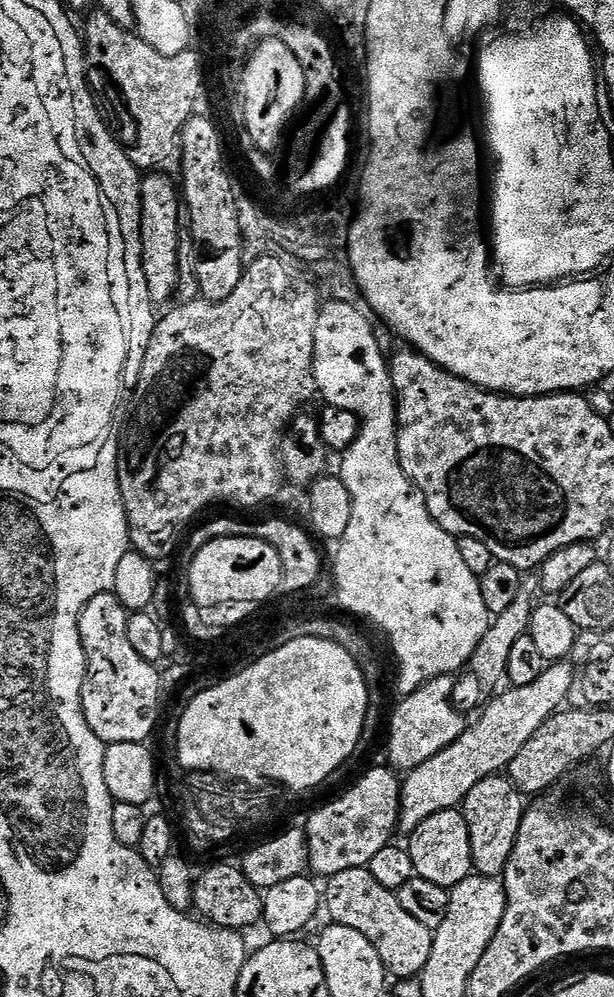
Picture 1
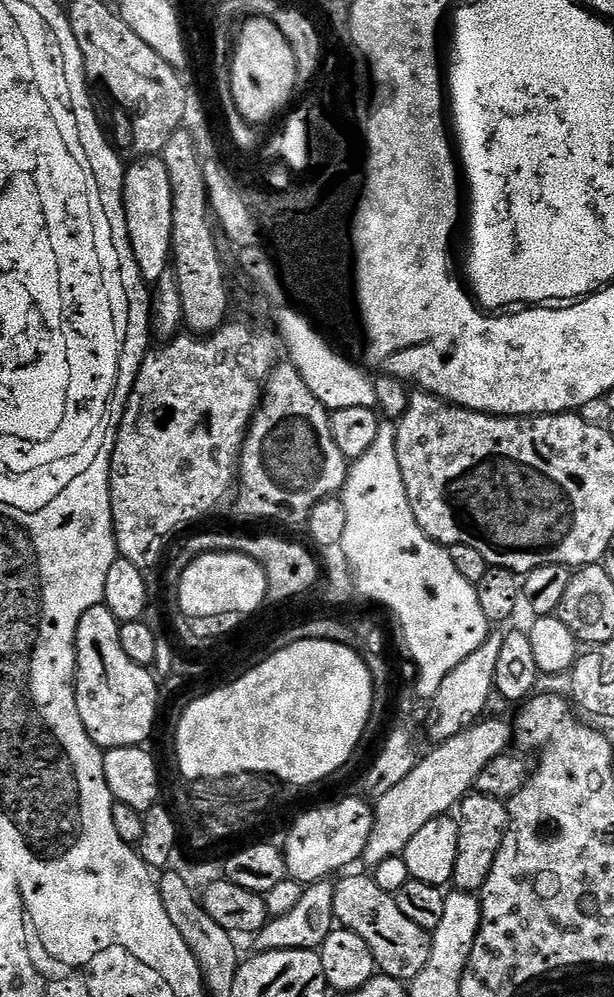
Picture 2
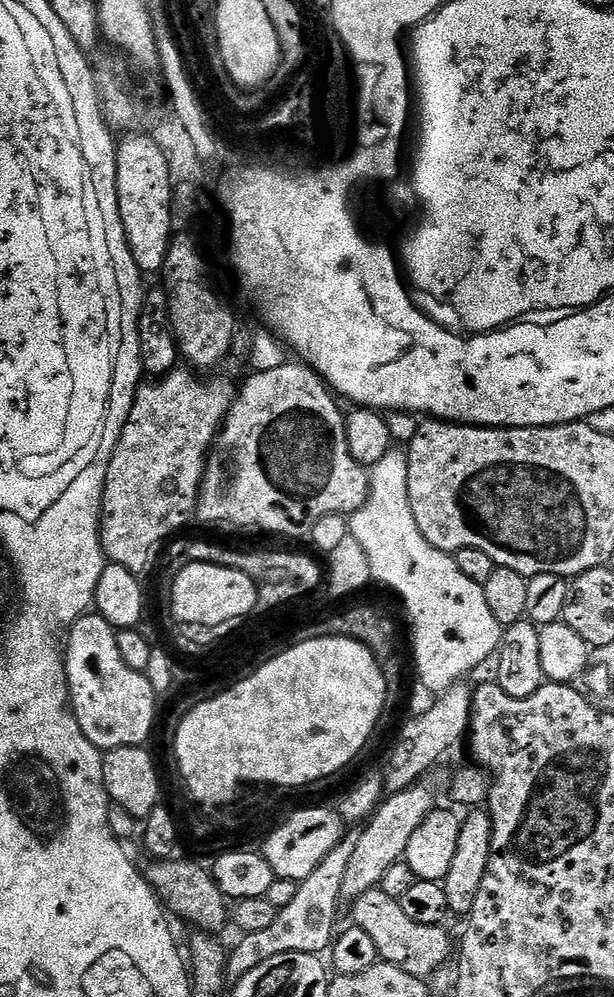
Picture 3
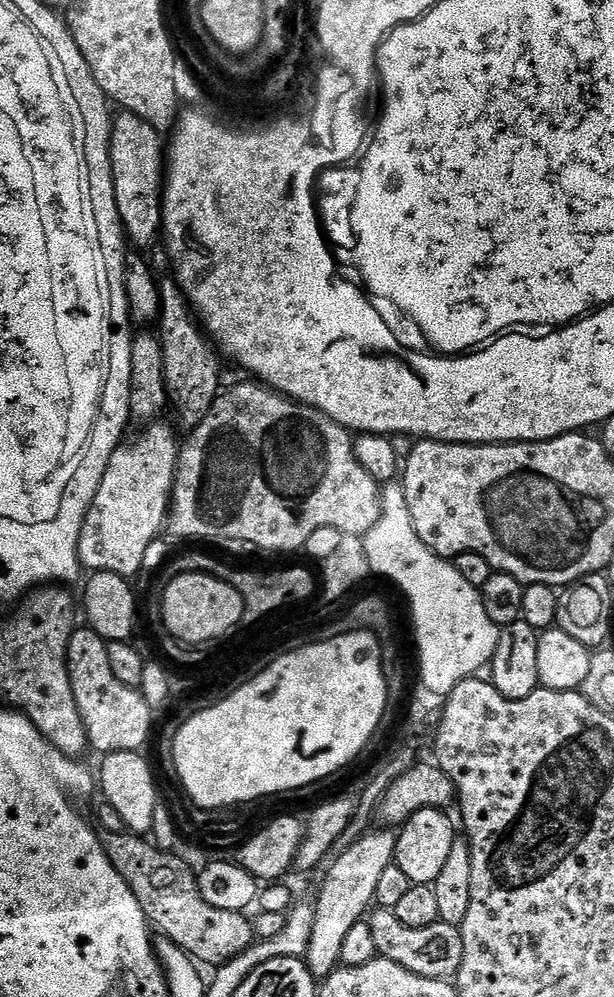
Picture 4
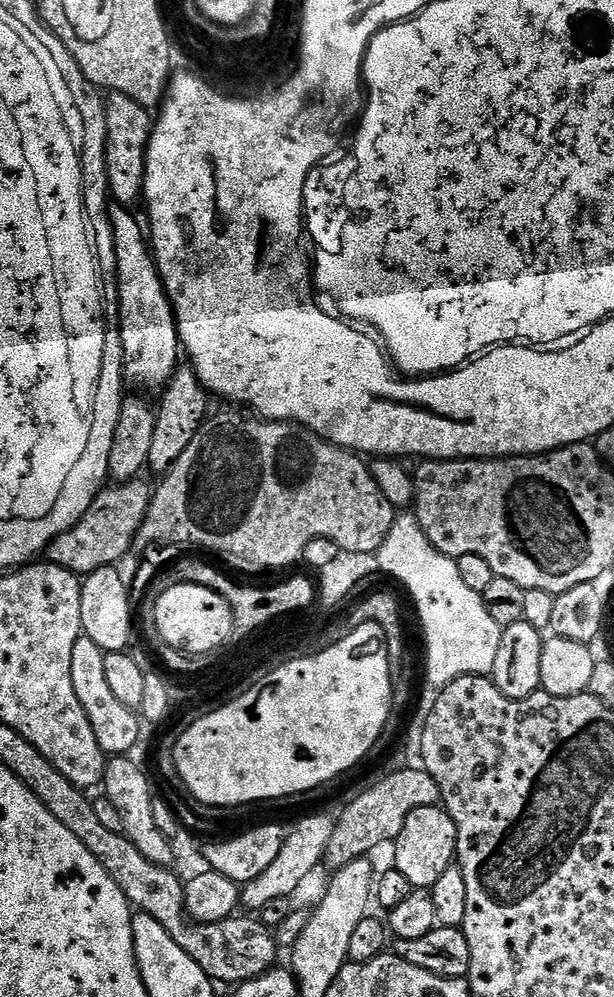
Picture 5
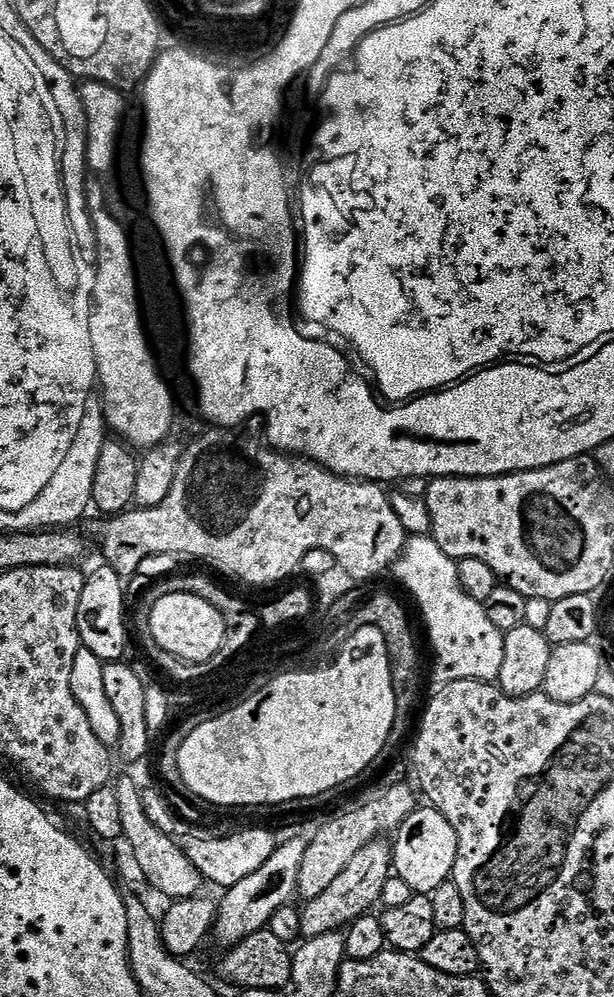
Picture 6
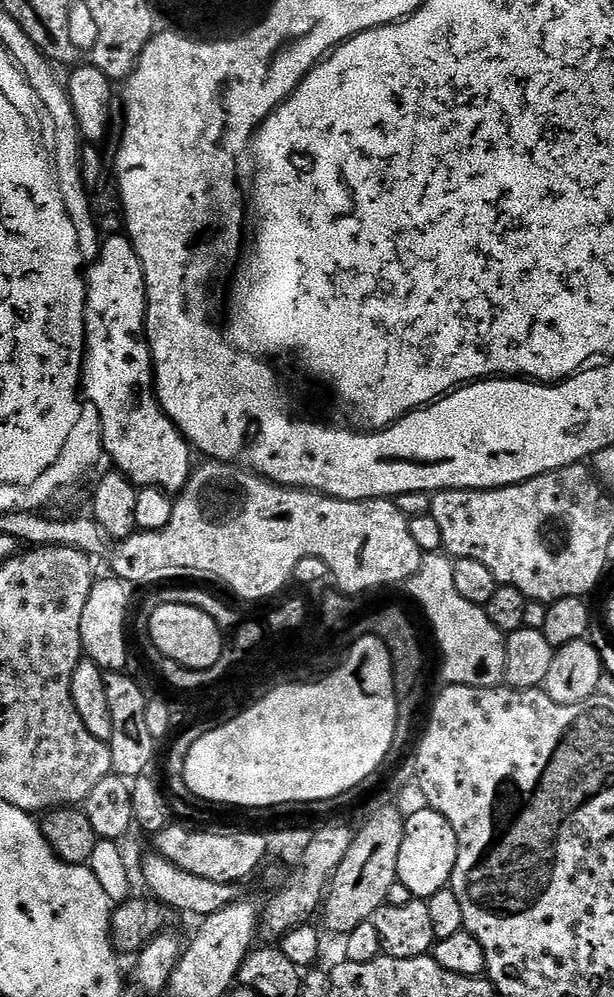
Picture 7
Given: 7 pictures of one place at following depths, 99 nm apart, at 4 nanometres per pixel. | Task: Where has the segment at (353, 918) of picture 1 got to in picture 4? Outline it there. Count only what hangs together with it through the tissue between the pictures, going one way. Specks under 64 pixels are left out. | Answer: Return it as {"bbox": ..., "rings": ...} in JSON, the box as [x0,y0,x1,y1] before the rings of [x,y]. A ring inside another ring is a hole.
{"bbox":[367,908,464,981],"rings":[[[376,908],[367,917],[370,930],[374,930],[374,946],[383,959],[398,962],[406,970],[431,980],[451,981],[462,966],[464,943],[459,928],[449,924],[431,924],[425,928],[411,928],[403,924],[391,908]]]}

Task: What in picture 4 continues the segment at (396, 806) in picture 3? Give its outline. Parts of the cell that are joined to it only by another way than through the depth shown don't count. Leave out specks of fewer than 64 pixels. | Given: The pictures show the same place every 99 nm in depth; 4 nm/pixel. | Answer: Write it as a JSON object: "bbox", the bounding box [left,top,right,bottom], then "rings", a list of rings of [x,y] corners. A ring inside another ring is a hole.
{"bbox":[306,830,397,978],"rings":[[[392,830],[384,831],[388,832],[369,831],[350,847],[343,849],[336,861],[333,859],[327,865],[328,877],[320,888],[320,897],[314,900],[314,934],[310,934],[306,957],[309,970],[317,978],[326,978],[336,971],[340,964],[342,942],[346,942],[350,930],[354,930],[354,926],[369,915],[376,899],[378,881],[382,879],[386,866],[395,861],[397,833]]]}

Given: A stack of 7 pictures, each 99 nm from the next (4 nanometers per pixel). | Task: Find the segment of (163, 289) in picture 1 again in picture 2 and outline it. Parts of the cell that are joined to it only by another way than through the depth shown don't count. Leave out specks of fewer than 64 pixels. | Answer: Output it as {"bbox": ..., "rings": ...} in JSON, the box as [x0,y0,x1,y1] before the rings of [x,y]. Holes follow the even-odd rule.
{"bbox":[124,155,174,286],"rings":[[[157,155],[133,159],[127,165],[124,178],[124,208],[130,243],[142,278],[147,285],[154,286],[158,278],[166,274],[172,258],[174,202],[170,190],[170,174],[166,170],[166,162]]]}

